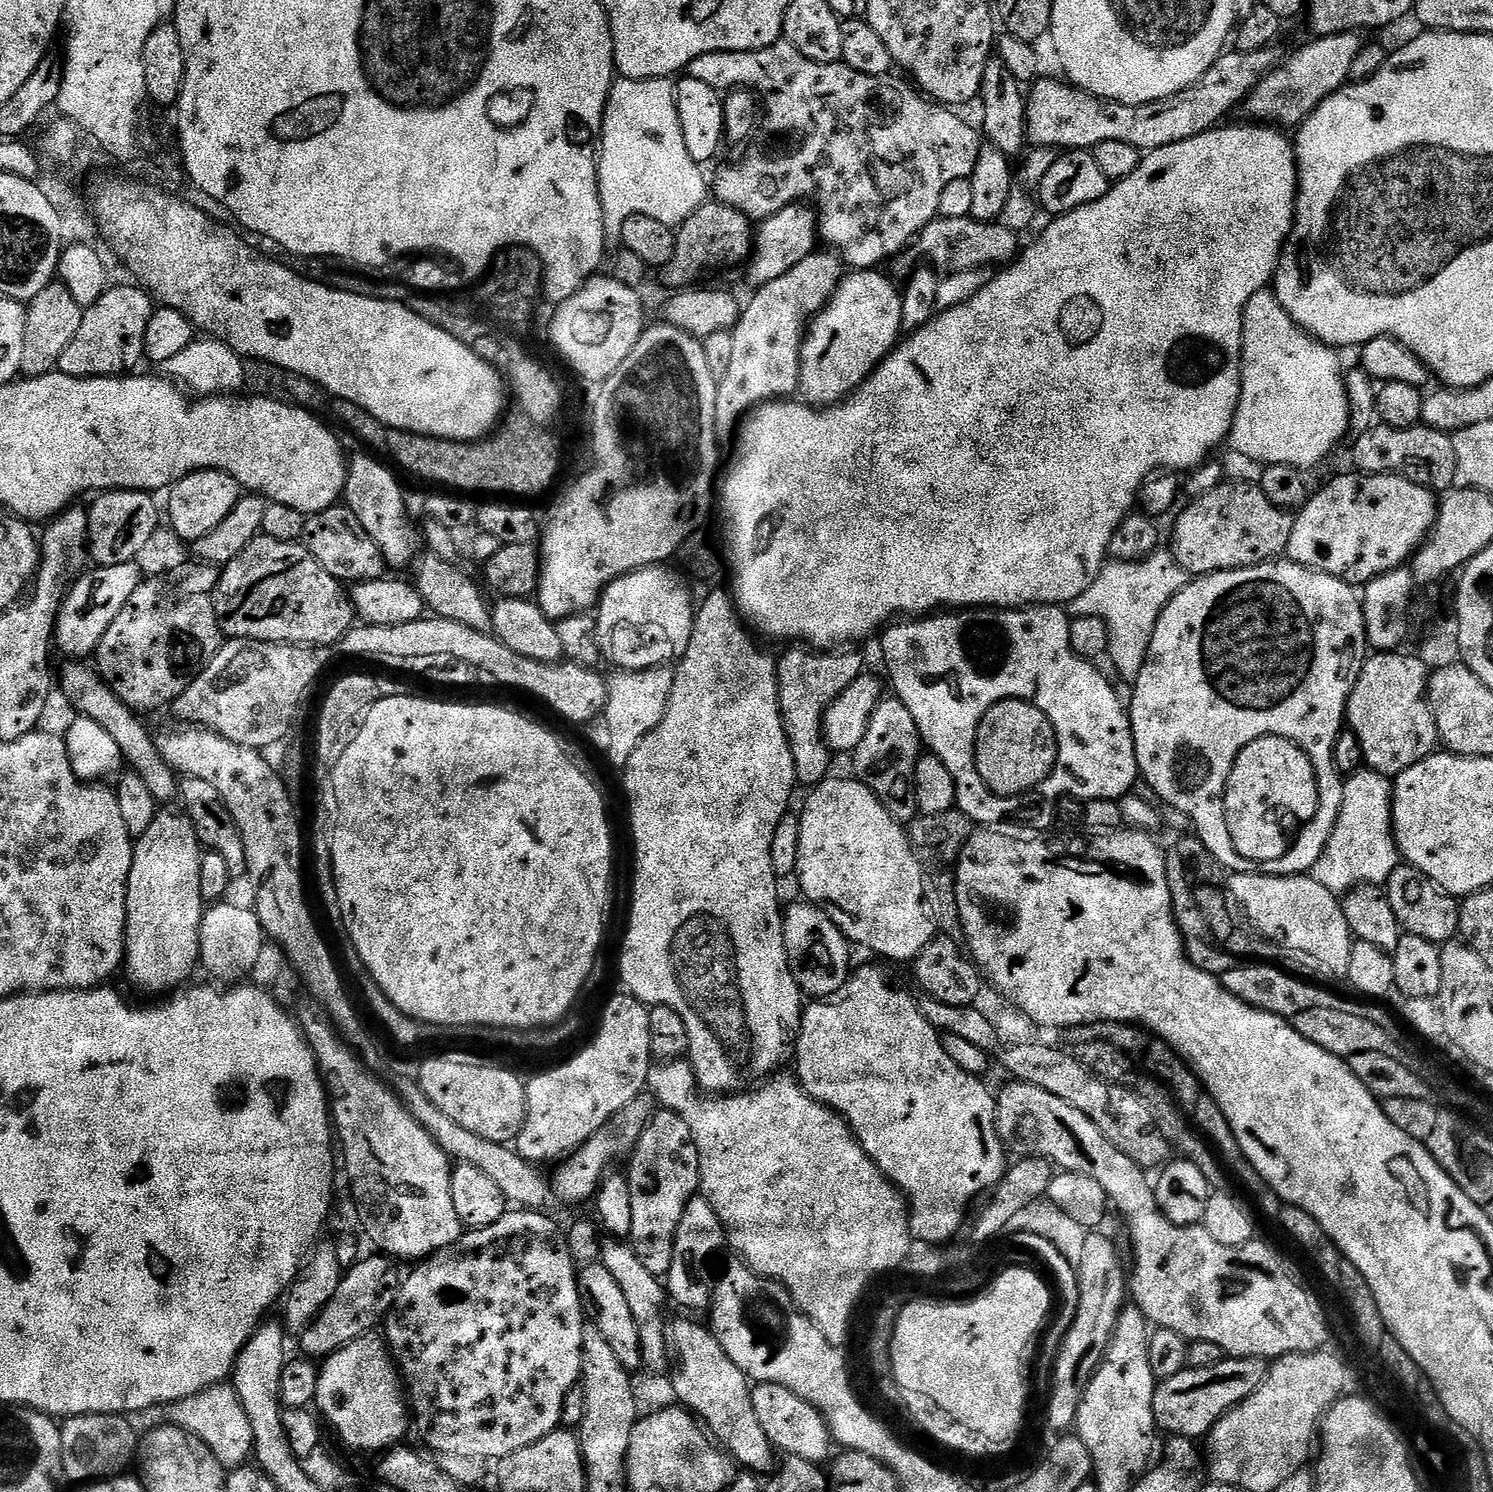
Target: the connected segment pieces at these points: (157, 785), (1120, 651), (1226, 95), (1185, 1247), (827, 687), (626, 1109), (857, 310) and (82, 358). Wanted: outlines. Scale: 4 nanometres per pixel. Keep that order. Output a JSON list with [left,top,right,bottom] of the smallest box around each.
[[58,662,180,805],[1070,550,1190,682],[1024,47,1278,154],[996,1082,1328,1362],[776,646,865,786],[550,1095,654,1204],[800,270,902,408],[59,284,154,378]]

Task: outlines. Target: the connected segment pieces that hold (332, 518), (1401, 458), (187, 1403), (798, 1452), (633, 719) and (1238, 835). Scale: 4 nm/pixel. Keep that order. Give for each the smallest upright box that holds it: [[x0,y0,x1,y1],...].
[[299,506,386,582],[1352,423,1455,490],[163,1383,254,1470],[752,1384,834,1462],[602,666,674,770],[1223,736,1320,864]]

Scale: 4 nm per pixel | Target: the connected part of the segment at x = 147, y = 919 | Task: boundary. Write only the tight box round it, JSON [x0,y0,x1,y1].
[123,811,206,992]

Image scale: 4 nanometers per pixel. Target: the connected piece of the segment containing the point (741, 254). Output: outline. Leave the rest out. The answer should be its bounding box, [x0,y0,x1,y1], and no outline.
[658,202,754,290]

